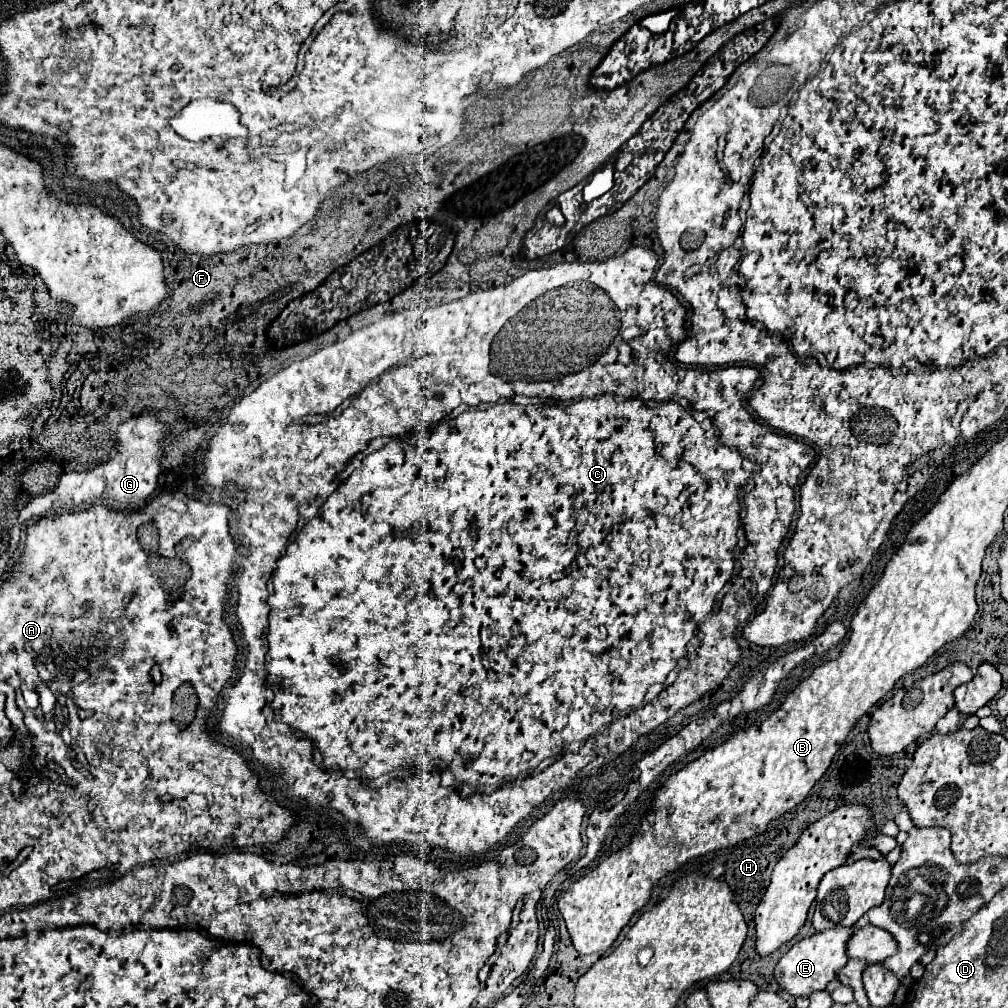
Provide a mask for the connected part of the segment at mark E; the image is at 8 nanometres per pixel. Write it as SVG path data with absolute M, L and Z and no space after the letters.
M833 928L819 934L813 934L801 942L797 942L777 964L775 978L781 984L783 990L787 990L791 996L809 996L815 990L823 990L831 980L835 980L837 970L841 970L847 962L847 942L849 936L853 936L857 928Z

